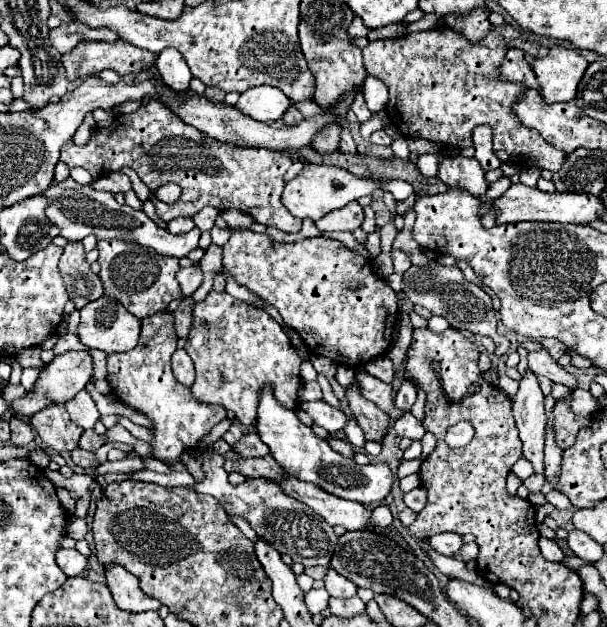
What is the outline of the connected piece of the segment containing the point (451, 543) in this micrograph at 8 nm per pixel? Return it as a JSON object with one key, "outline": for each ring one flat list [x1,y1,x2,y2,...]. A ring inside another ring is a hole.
{"outline":[[451,532,435,534,435,536,429,538,429,542,431,542,431,546,433,546,437,552,441,552,441,554,445,554,445,556,455,556,455,554,461,550,461,546,463,546,461,536,459,536,459,534,451,534]]}

